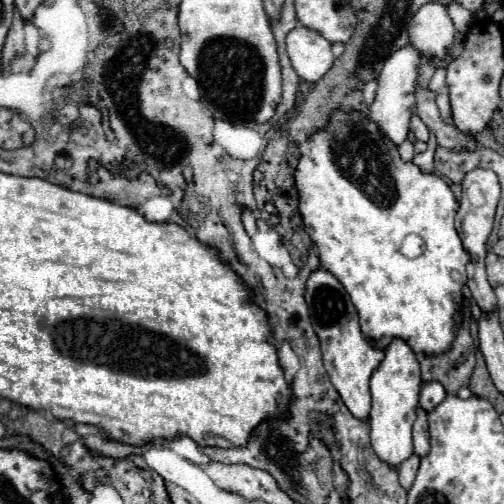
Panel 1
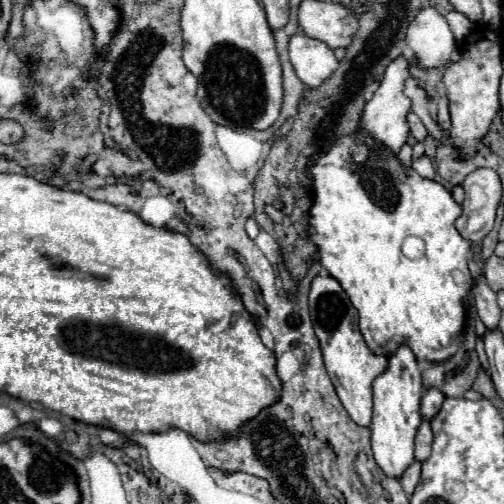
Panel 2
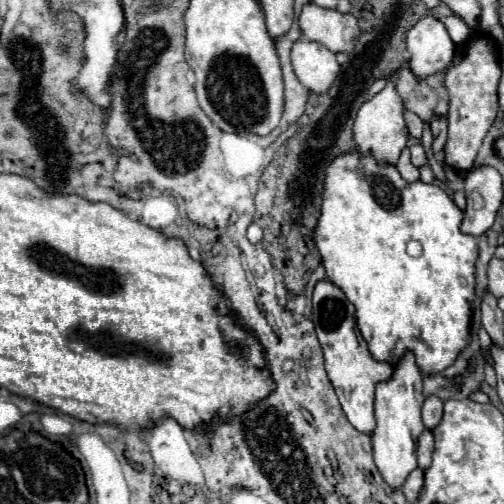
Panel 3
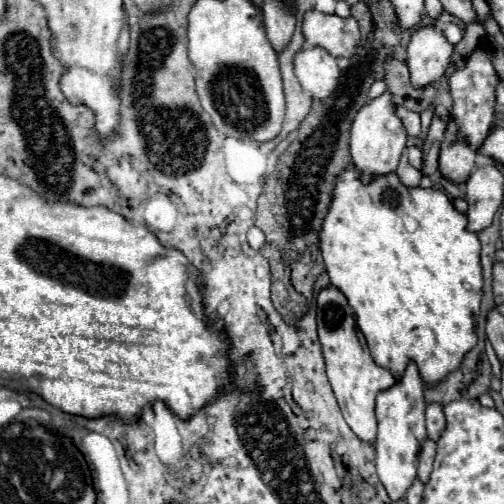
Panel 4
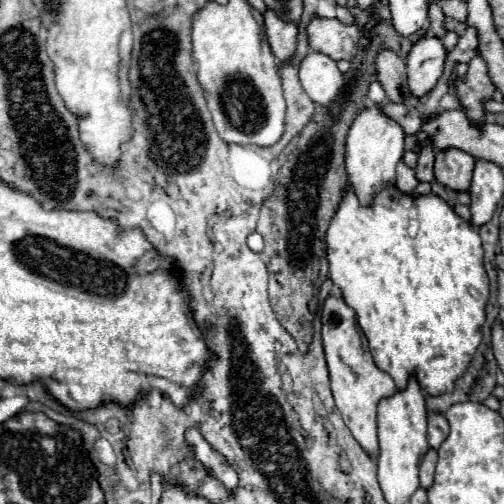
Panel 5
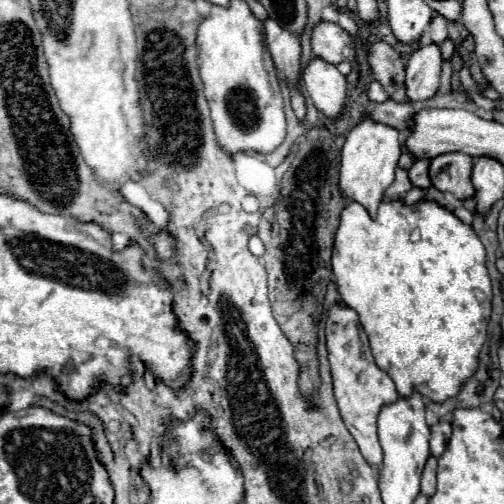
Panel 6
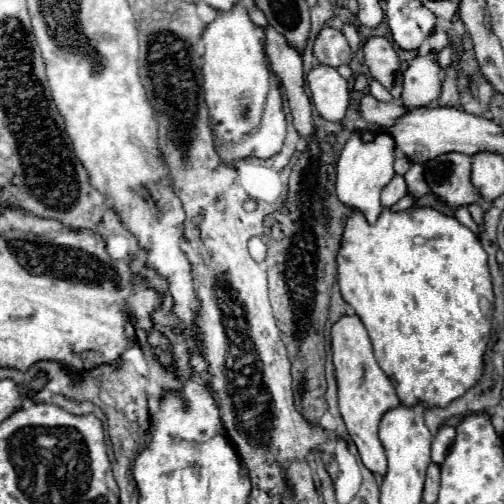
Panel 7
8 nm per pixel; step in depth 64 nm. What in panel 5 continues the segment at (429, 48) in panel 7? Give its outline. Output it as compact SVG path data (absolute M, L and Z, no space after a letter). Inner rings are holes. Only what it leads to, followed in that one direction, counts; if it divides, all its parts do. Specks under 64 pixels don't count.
M430 4L430 12L428 12L428 18L430 18L430 34L436 36L436 38L444 38L446 34L446 28L444 28L444 14L442 10L436 6L436 4Z

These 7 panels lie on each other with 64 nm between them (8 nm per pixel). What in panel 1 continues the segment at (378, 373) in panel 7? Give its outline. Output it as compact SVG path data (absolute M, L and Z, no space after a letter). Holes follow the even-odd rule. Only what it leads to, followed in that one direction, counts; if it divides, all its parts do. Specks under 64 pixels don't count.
M324 268L312 272L312 276L308 278L306 302L310 308L314 332L320 338L322 358L324 358L324 366L330 376L330 382L338 390L342 402L352 412L352 416L356 416L358 420L368 420L368 414L370 414L370 386L368 386L368 382L370 382L372 372L384 360L384 352L372 348L366 342L366 338L360 332L358 312L356 312L350 296L344 292L342 284Z

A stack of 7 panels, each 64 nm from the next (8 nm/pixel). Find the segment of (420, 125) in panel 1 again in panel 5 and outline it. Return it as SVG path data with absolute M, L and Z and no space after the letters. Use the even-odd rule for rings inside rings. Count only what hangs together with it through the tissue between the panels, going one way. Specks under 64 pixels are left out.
M386 102L386 104L380 106L380 110L382 110L388 118L396 120L406 134L418 134L418 132L420 132L422 118L420 118L420 112L418 112L416 108L408 108L408 106L404 106L404 104Z

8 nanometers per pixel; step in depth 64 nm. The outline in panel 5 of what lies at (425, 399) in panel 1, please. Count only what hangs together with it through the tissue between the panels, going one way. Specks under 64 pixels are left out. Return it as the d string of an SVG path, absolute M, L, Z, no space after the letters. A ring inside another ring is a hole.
M432 412L428 416L428 442L434 450L440 448L440 444L444 442L444 436L448 436L448 420L442 414Z

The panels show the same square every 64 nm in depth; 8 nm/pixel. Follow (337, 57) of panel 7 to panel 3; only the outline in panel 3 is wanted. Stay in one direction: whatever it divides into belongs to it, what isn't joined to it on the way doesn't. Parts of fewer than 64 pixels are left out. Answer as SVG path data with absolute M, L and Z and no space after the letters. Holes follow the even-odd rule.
M308 4L300 14L300 30L310 42L324 44L330 52L352 52L360 28L352 14L340 14L338 10L320 8Z

